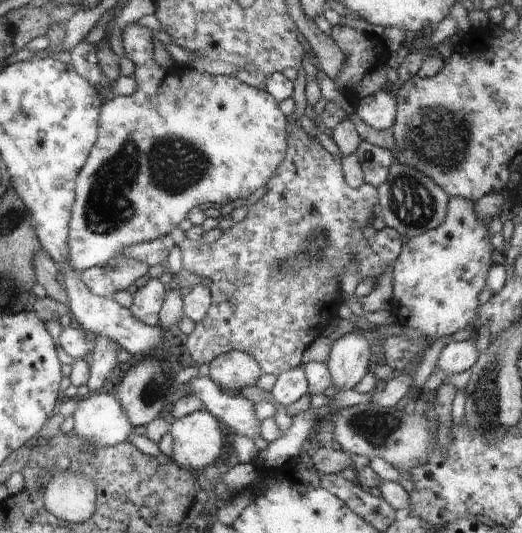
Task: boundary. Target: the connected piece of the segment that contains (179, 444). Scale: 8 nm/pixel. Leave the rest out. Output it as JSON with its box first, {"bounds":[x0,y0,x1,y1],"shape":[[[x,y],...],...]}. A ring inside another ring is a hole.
{"bounds":[171,408,222,471],"shape":[[[205,408],[171,420],[173,460],[192,471],[206,469],[220,456],[222,432],[218,420]]]}

